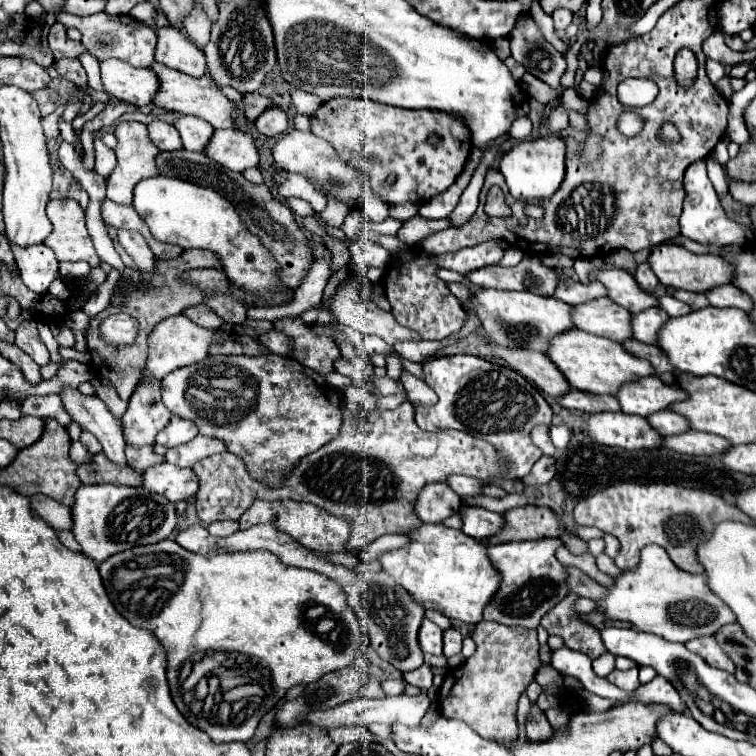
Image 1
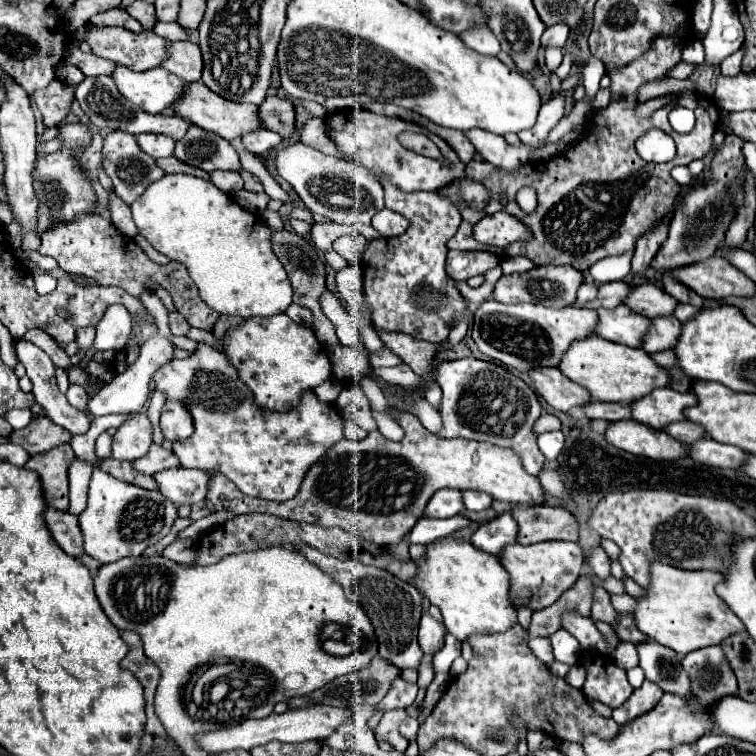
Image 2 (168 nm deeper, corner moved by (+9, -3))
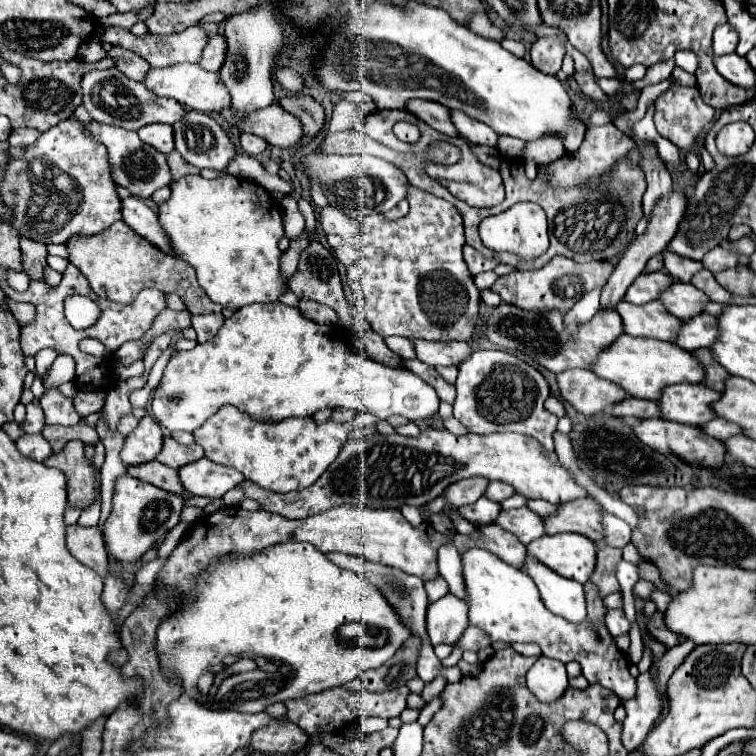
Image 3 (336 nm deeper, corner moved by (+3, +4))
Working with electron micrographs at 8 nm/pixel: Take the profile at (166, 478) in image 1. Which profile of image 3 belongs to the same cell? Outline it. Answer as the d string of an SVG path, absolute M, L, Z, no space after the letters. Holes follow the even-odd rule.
M208 457L184 465L178 469L180 481L190 495L204 495L204 497L222 497L226 491L234 489L244 481L244 475L232 467L218 465Z

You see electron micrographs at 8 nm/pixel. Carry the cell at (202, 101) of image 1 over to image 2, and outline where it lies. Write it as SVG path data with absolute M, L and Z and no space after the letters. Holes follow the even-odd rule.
M190 82L188 88L184 90L184 94L176 100L176 104L172 104L170 110L176 116L186 118L190 124L194 124L198 128L204 128L208 132L214 132L214 134L222 136L228 142L246 134L246 132L252 132L252 130L260 128L260 122L258 122L258 116L256 116L256 106L228 102L228 100L216 96L214 92L208 92L208 88L204 88L202 82Z

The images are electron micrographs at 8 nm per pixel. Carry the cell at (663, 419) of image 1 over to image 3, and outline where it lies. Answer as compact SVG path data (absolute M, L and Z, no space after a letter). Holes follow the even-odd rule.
M720 417L708 421L702 429L704 429L708 435L712 435L714 439L720 439L720 441L726 441L726 439L742 433L742 429L740 429L736 423L730 423L730 421L720 419Z

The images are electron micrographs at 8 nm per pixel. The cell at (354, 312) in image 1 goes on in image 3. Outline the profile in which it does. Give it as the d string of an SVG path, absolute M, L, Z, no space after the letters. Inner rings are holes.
M412 339L416 345L416 355L422 363L430 367L448 367L448 365L460 365L472 355L472 347L468 343L440 343L440 341L424 341L424 339Z

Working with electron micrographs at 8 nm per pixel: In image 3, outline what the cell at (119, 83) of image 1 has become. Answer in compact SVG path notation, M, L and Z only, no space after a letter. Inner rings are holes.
M172 65L170 69L152 69L146 79L144 85L148 85L148 89L154 89L154 93L162 95L162 97L172 97L176 99L180 105L184 105L186 109L196 109L202 113L220 113L222 109L230 107L232 97L226 89L226 85L222 83L218 73L206 71L200 65Z

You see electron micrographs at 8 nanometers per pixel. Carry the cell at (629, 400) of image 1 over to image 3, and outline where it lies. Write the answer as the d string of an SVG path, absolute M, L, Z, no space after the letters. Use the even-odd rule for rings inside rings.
M670 385L660 399L662 417L676 423L686 423L692 427L706 425L716 417L712 403L716 403L722 395L706 385Z

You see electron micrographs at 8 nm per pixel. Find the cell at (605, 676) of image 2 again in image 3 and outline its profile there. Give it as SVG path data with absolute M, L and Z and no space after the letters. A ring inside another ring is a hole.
M468 549L462 555L464 563L464 581L468 591L468 607L470 607L470 625L478 625L490 635L490 641L506 641L506 643L538 643L542 655L558 659L562 663L578 661L582 665L582 675L588 683L598 683L610 691L614 691L622 701L634 697L636 679L628 673L626 655L616 647L614 637L610 637L604 627L604 615L608 607L598 593L598 587L590 581L584 583L586 609L588 617L584 623L570 623L550 613L542 603L536 583L520 569L506 565L500 557L486 549ZM594 621L600 621L594 633Z

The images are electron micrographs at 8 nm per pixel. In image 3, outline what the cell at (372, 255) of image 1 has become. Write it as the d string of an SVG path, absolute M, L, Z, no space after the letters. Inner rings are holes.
M326 205L320 209L320 223L326 233L336 233L342 237L354 235L360 229L358 221L354 221L352 217L346 217L340 209L336 209L332 205Z

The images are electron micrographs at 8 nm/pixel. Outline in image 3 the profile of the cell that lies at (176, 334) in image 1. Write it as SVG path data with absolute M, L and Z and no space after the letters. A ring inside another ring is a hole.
M76 393L74 395L74 409L76 413L86 419L90 413L98 413L104 407L106 393Z

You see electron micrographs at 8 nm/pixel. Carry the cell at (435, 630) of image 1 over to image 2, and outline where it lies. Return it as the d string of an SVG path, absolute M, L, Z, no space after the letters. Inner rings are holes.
M424 612L420 620L420 630L418 630L418 644L422 652L430 656L438 652L440 644L444 644L444 634L446 634L444 624L436 622L428 612Z

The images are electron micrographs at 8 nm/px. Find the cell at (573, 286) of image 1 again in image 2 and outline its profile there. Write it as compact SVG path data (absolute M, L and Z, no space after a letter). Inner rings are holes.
M608 282L608 284L600 284L600 286L598 286L598 296L596 296L596 300L586 302L586 304L574 302L574 306L578 306L578 308L598 308L598 306L614 308L614 306L622 304L624 296L628 294L628 288L630 288L630 286L628 286L626 282Z

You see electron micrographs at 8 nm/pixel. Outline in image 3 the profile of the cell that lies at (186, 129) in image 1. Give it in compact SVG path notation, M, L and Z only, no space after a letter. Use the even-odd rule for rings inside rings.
M118 69L108 71L90 71L82 77L82 105L90 113L90 117L104 125L116 125L124 129L138 131L144 125L150 123L168 123L174 125L174 121L180 121L184 115L184 109L178 101L160 97L154 91L150 91L144 83L136 83L128 79Z

